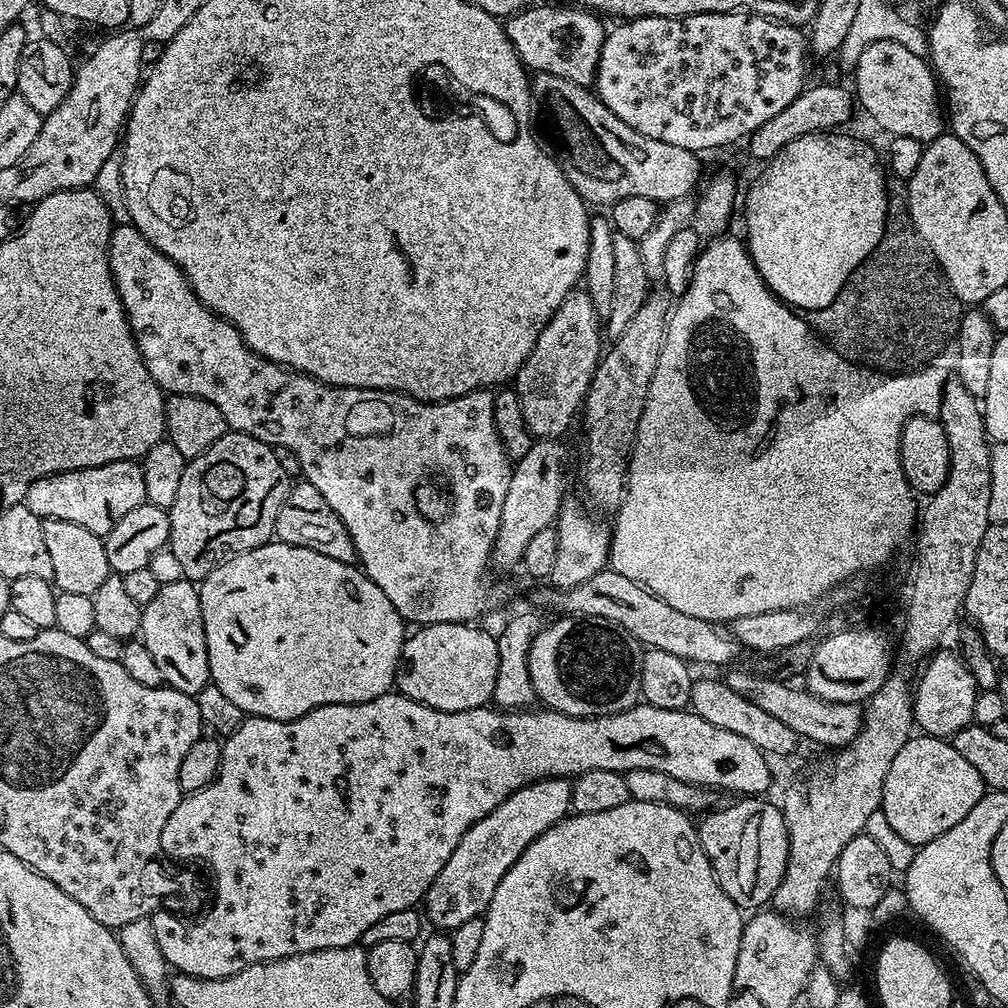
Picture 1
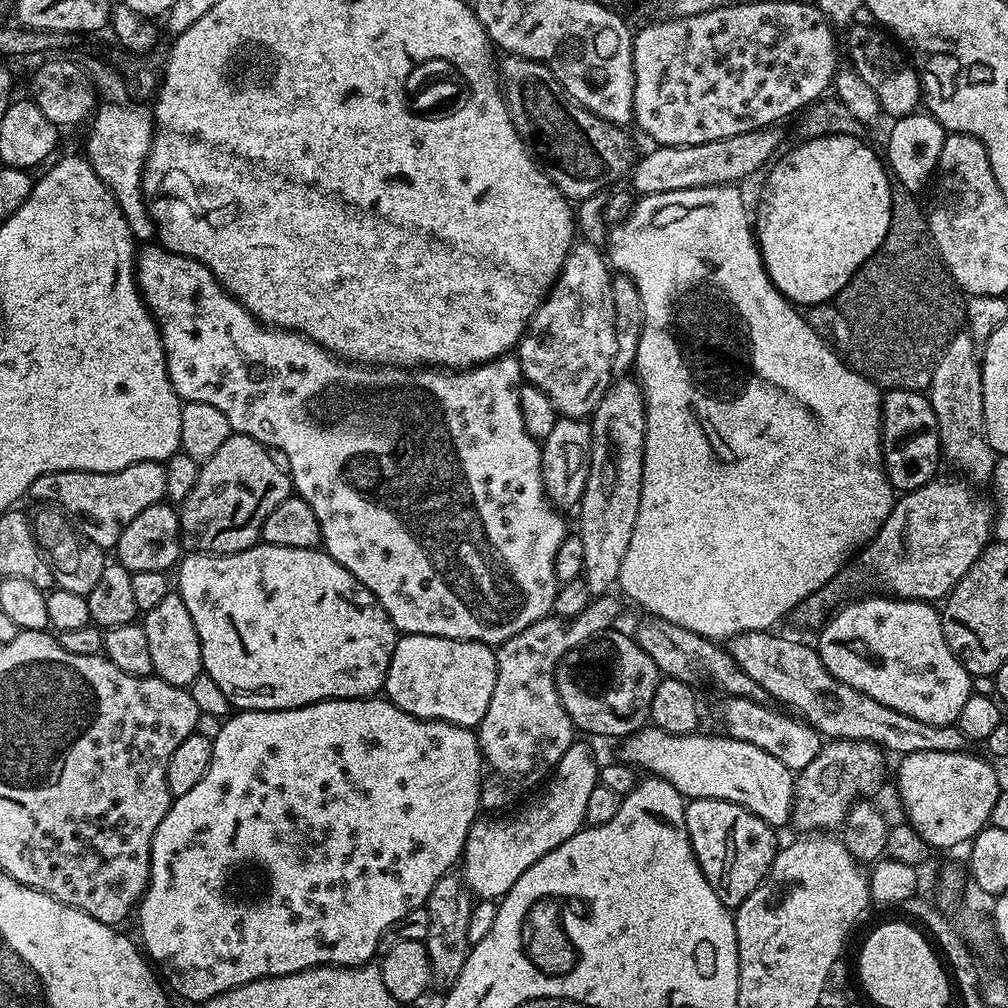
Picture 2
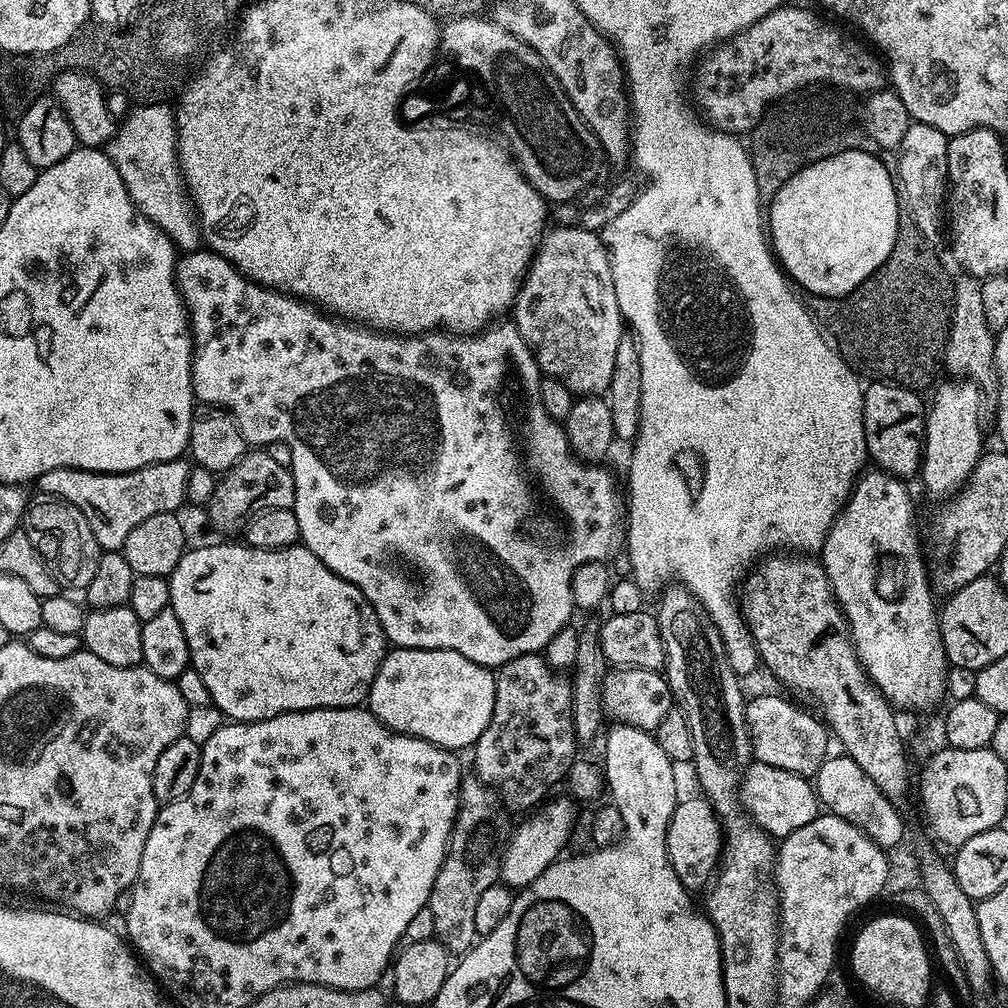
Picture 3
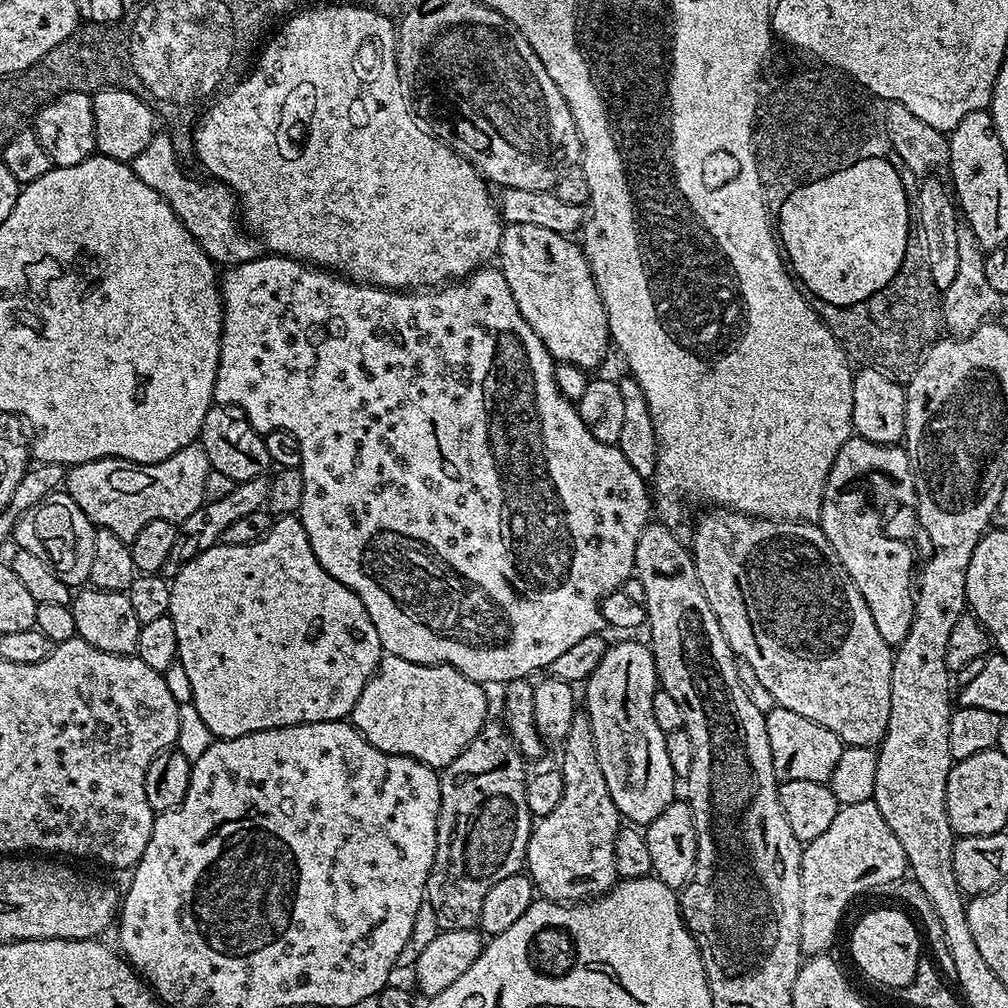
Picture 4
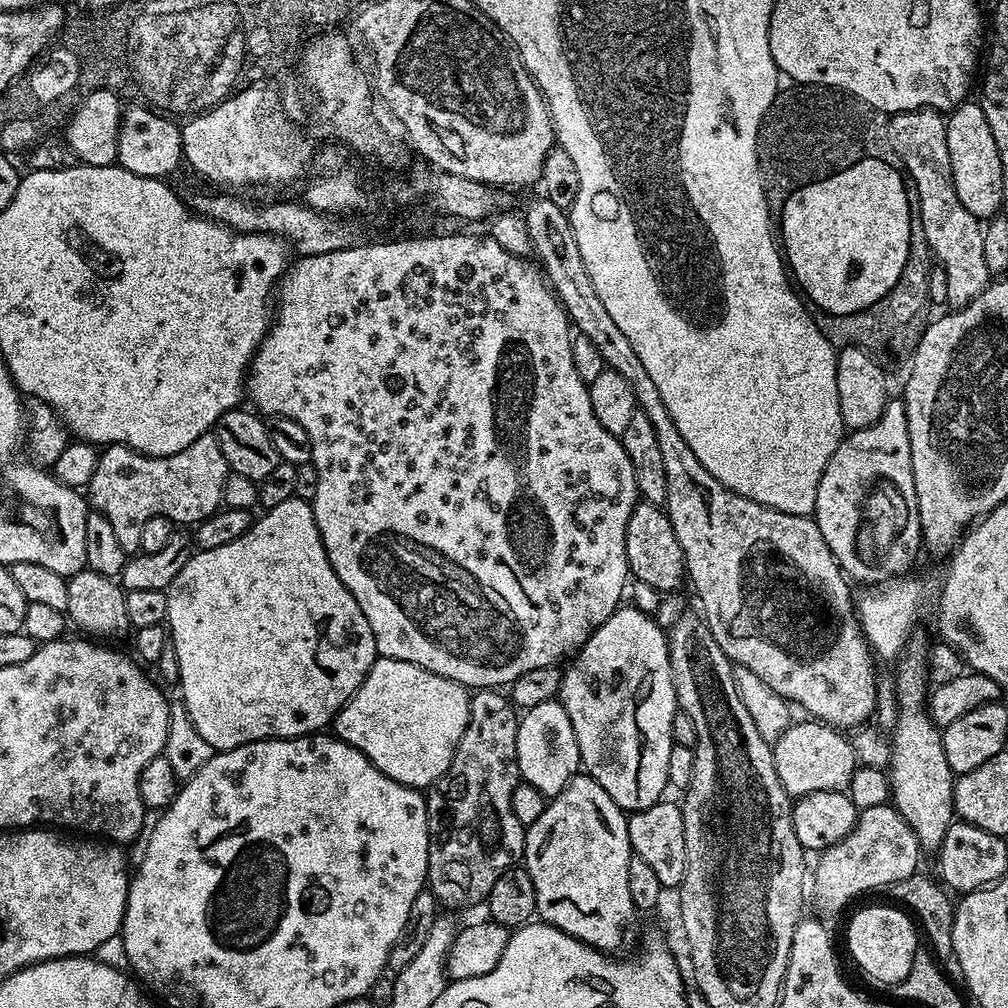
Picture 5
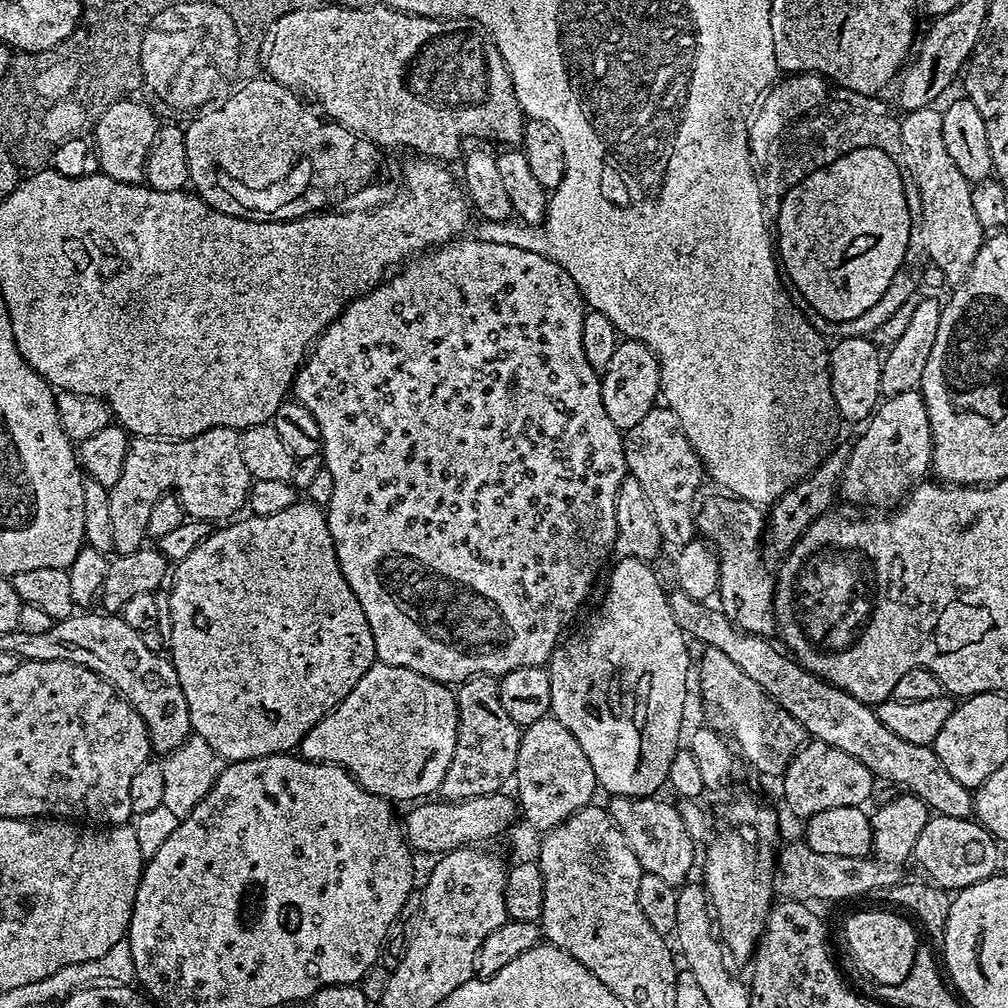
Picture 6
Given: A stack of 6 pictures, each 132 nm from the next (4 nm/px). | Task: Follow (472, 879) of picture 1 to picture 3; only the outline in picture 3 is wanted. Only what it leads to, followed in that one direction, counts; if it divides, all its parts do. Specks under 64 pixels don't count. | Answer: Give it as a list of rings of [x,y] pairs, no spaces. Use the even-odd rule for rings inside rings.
[[[565,799],[556,800],[553,804],[545,803],[543,806],[537,807],[531,814],[523,817],[525,820],[517,826],[516,833],[513,836],[511,833],[510,839],[503,849],[500,862],[500,880],[507,884],[509,888],[513,890],[525,888],[530,882],[534,882],[534,878],[543,874],[551,864],[555,864],[557,860],[561,859],[563,852],[560,851],[567,846],[568,839],[572,836],[572,827],[576,824],[575,806],[577,807],[577,805],[571,799]]]

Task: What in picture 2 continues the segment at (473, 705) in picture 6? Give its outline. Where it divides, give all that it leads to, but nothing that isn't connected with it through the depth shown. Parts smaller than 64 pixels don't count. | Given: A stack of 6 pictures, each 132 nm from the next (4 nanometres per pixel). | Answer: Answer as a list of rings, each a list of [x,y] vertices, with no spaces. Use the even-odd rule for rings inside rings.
[[[456,874],[442,877],[428,895],[426,907],[430,914],[430,934],[423,942],[430,958],[432,984],[440,987],[441,990],[452,988],[458,974],[462,974],[462,966],[470,951],[468,927],[473,903],[473,897],[463,879]]]

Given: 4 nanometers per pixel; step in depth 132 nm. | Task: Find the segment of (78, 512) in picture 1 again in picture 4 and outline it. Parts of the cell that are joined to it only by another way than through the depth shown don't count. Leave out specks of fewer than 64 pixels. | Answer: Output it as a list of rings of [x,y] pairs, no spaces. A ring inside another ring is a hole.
[[[197,442],[178,450],[178,454],[157,464],[132,464],[128,460],[115,460],[107,456],[94,462],[71,465],[64,477],[63,487],[66,489],[66,495],[75,502],[78,510],[82,510],[82,514],[86,514],[93,526],[114,530],[118,538],[130,542],[138,534],[138,530],[146,526],[146,522],[181,522],[202,507],[206,501],[206,474],[211,472],[210,458],[206,458],[206,450]]]

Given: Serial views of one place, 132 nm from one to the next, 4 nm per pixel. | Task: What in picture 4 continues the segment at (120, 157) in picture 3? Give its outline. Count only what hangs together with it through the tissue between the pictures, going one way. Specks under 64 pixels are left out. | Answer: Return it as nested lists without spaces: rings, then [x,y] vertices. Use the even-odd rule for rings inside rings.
[[[163,130],[153,135],[146,150],[134,157],[130,166],[134,174],[138,174],[138,178],[142,178],[146,186],[150,186],[150,190],[158,190],[160,197],[172,207],[176,217],[186,226],[186,230],[190,230],[194,242],[202,246],[213,264],[235,266],[257,260],[262,255],[260,241],[242,227],[235,192],[219,182],[208,182],[208,185],[204,185],[202,181],[187,176],[176,157],[175,142]]]

